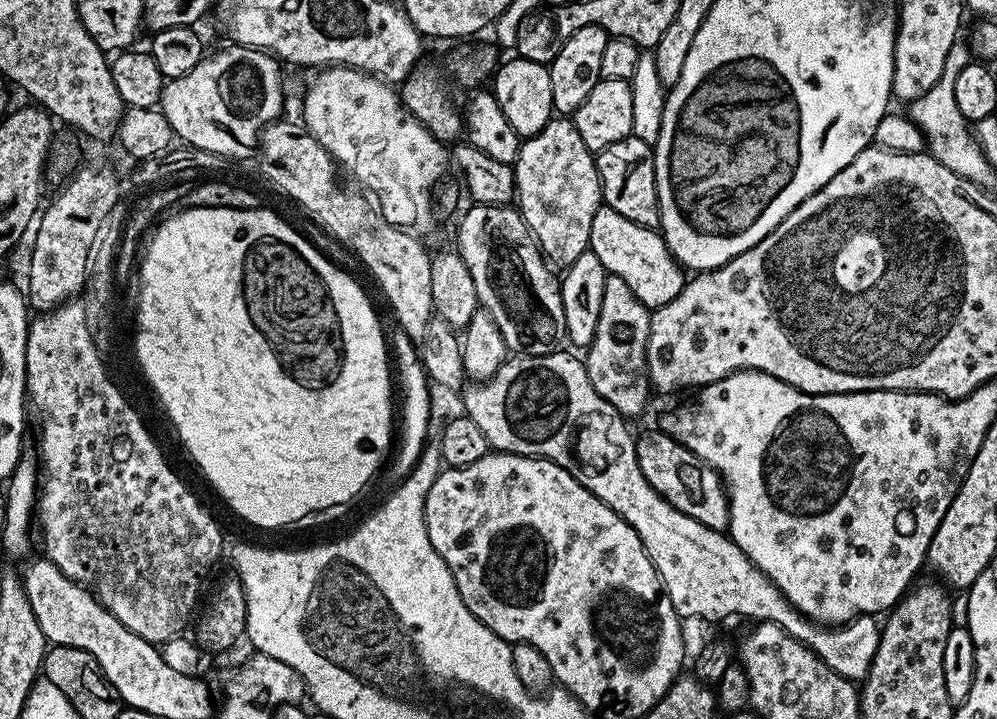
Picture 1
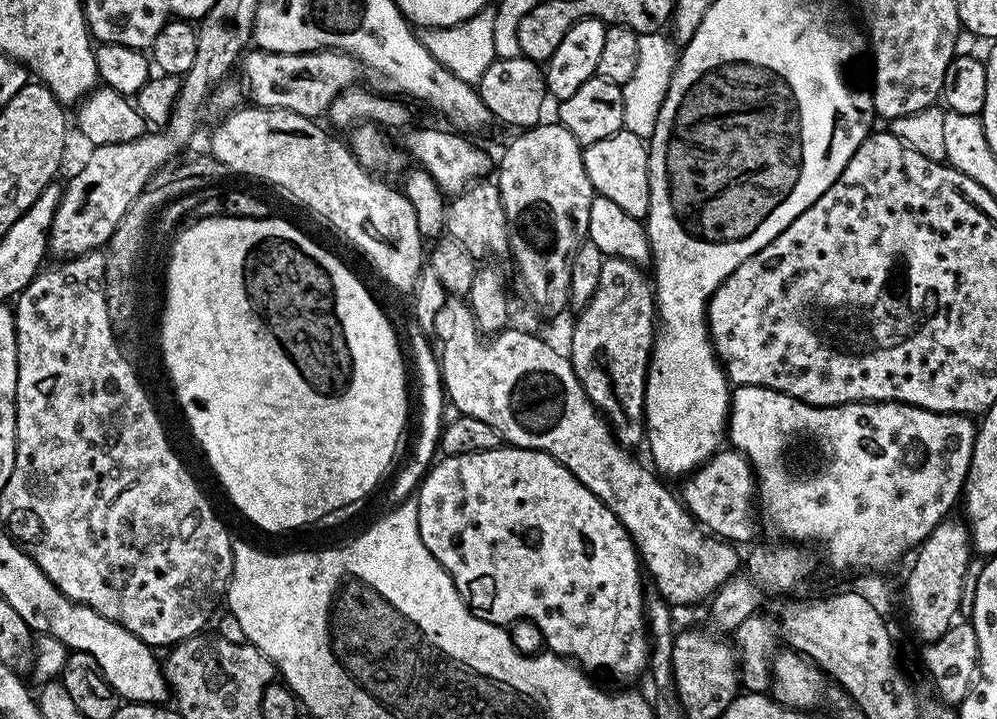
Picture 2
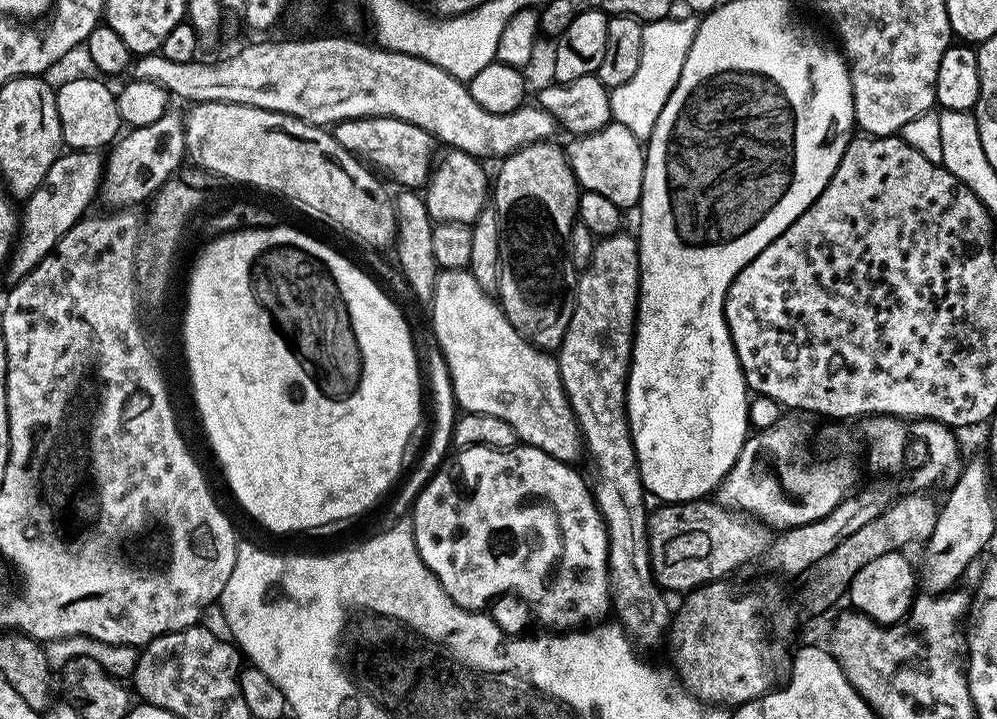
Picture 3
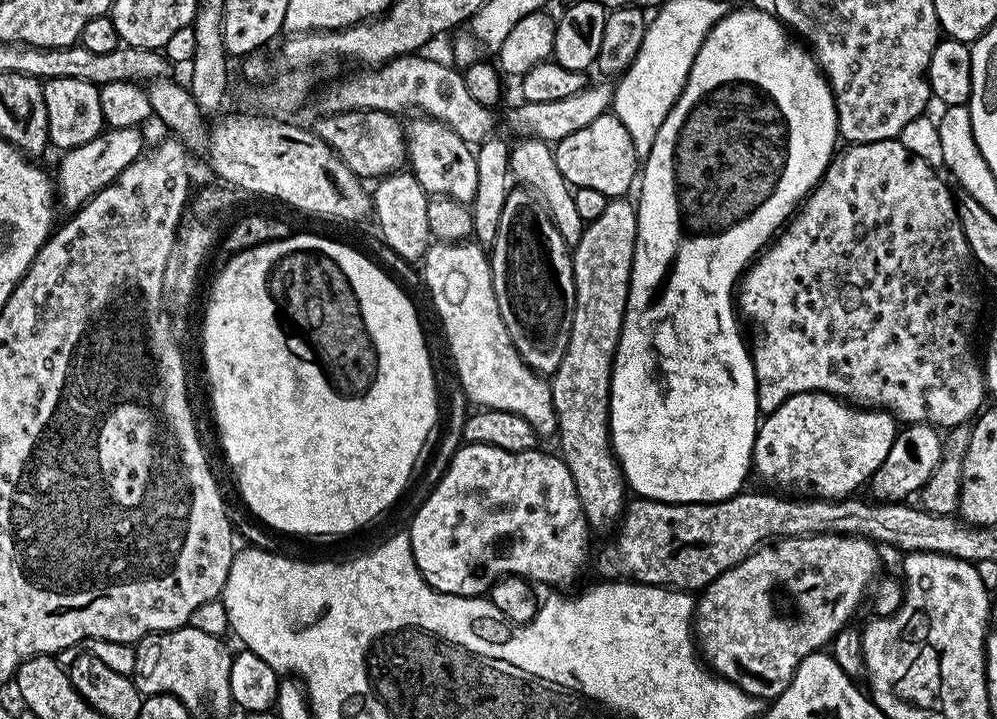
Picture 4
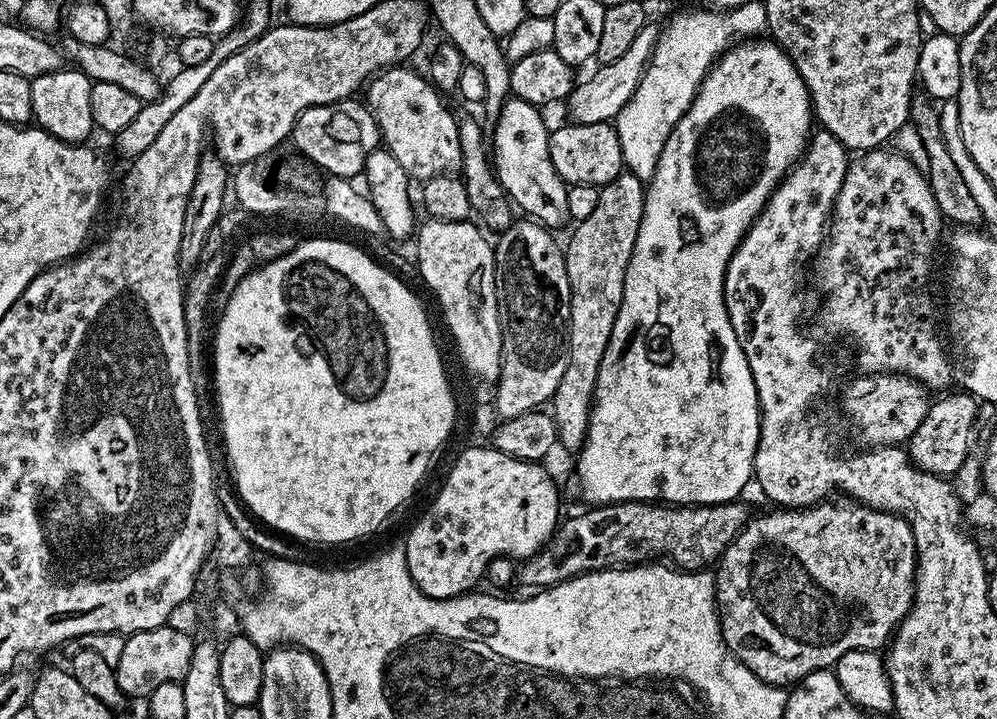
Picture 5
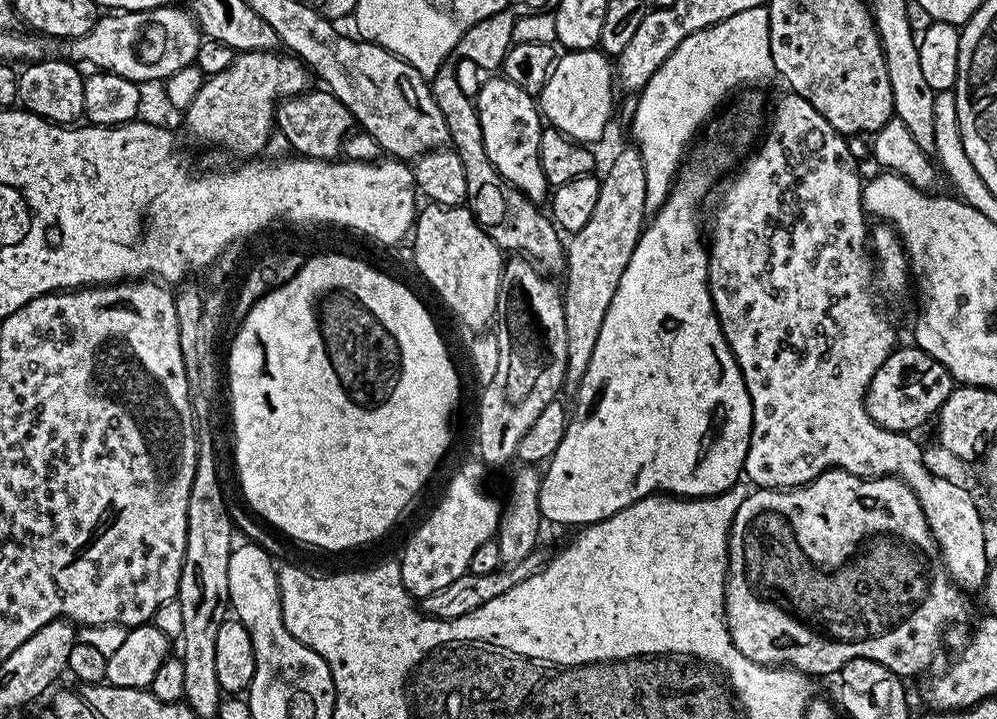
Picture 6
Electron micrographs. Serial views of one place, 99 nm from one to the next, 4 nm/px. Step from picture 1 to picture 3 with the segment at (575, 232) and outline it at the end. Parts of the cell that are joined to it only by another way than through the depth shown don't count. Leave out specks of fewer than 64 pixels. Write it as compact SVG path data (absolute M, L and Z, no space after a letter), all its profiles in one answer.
M543 140L519 148L512 155L503 157L500 166L500 173L494 176L494 187L490 192L491 203L496 203L494 211L500 231L498 303L504 309L510 326L514 326L526 342L541 350L556 350L563 342L566 326L570 326L570 318L574 314L578 269L568 257L568 239L578 216L582 189L570 170L565 149L559 148L556 142Z

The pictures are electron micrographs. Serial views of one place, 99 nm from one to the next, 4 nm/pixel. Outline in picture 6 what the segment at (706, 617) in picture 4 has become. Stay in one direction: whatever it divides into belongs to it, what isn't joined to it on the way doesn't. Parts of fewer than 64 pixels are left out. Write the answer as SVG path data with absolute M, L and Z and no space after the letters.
M831 468L828 472L824 472L818 478L811 480L810 483L802 485L801 488L756 488L749 491L746 502L742 502L742 506L738 506L738 514L734 514L732 519L732 535L728 537L728 581L724 587L724 618L728 621L728 633L734 642L734 646L738 646L738 650L742 650L742 654L746 654L746 658L750 658L750 662L794 668L797 672L802 672L809 678L817 678L816 676L828 676L831 672L832 675L839 673L840 668L846 666L846 662L850 662L854 658L870 658L874 662L882 662L882 666L888 667L900 677L916 676L919 672L926 671L935 662L936 655L940 652L940 643L944 640L944 631L951 624L967 622L968 604L964 601L963 595L965 596L965 593L960 585L953 580L952 575L946 570L944 560L940 557L940 547L936 545L936 539L926 522L926 514L914 494L914 490L910 490L910 486L899 476L874 476L869 478L843 472L840 468Z

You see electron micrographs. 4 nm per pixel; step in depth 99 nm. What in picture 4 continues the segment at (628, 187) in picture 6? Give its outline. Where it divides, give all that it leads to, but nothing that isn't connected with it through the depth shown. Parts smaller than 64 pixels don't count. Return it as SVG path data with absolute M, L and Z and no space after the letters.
M628 198L609 199L606 210L585 223L578 246L571 249L576 305L570 342L558 370L550 376L556 411L555 435L560 436L558 455L574 478L578 502L584 508L584 517L593 533L608 532L611 528L613 531L624 515L630 496L630 489L624 483L624 471L612 453L608 429L612 363L622 334L638 234L636 204L630 201Z

